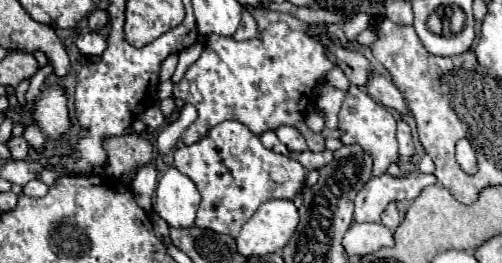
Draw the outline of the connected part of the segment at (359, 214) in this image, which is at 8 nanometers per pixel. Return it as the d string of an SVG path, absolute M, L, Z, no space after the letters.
M384 173L380 177L372 177L356 195L354 203L354 219L362 221L378 221L380 213L392 201L414 201L424 187L434 185L436 177L426 173L408 173L404 177L392 177Z

